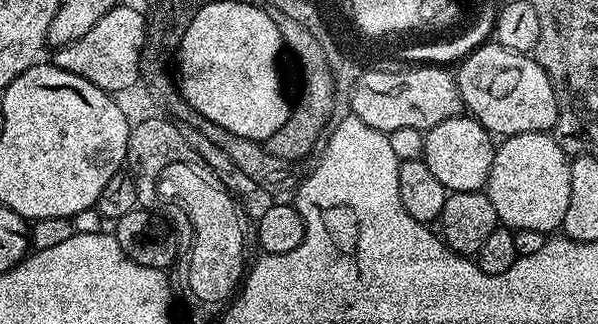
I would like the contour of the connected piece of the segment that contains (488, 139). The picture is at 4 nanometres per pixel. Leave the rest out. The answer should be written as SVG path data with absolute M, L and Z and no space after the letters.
M471 115L445 119L438 127L430 127L424 133L426 167L438 178L438 183L454 193L480 191L487 186L490 167L494 163L496 145L493 134L482 127Z

